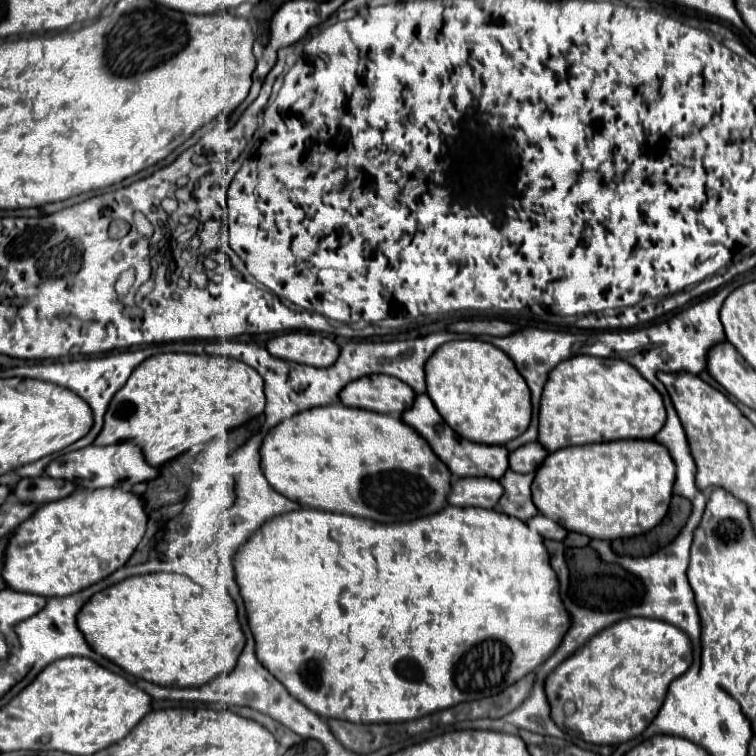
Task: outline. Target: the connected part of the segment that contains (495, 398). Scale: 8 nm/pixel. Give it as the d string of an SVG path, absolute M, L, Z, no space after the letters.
M452 340L426 362L428 396L442 418L470 442L506 444L526 432L532 420L530 388L512 358L490 342Z

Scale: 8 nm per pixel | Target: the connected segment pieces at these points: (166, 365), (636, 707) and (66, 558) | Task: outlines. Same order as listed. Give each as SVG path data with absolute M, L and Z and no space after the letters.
M166 352L144 360L120 388L94 444L130 440L142 446L152 466L162 466L194 444L208 442L264 412L262 376L248 364L224 356Z
M624 618L616 624L612 624L608 630L602 630L598 632L588 644L584 644L580 650L576 650L576 654L572 654L570 658L566 658L546 680L546 696L552 704L552 720L564 730L564 732L572 732L576 736L580 736L582 740L586 742L592 742L592 744L622 744L622 742L628 742L632 738L636 738L638 734L642 734L646 730L646 726L656 718L662 702L664 702L664 696L666 696L666 690L670 686L670 682L678 676L682 676L692 664L692 644L690 644L690 638L676 626L664 622L664 620L652 620L652 618Z
M98 488L98 490L80 490L76 494L70 494L58 502L42 504L32 518L22 522L14 536L10 538L10 544L6 548L6 560L2 576L8 584L8 588L18 592L30 592L40 594L46 598L52 596L68 596L74 592L80 592L106 576L110 576L114 570L122 568L132 552L136 550L138 542L142 540L146 532L148 512L146 512L146 500L138 494L122 488Z

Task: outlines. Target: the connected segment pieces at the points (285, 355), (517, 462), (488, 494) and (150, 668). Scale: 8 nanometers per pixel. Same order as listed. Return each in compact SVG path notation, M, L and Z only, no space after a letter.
M288 332L268 342L268 352L282 360L328 368L340 356L340 346L318 332Z
M538 442L524 444L518 450L510 452L510 468L514 472L528 474L528 472L538 470L538 466L544 462L546 456L548 456L548 450L542 444L538 444Z
M454 478L448 504L494 508L502 494L502 484L492 478Z
M154 572L126 578L94 594L78 614L78 626L88 644L136 678L160 686L202 686L222 672L230 672L244 650L244 632L238 622L238 608L226 588L210 592L184 574Z

